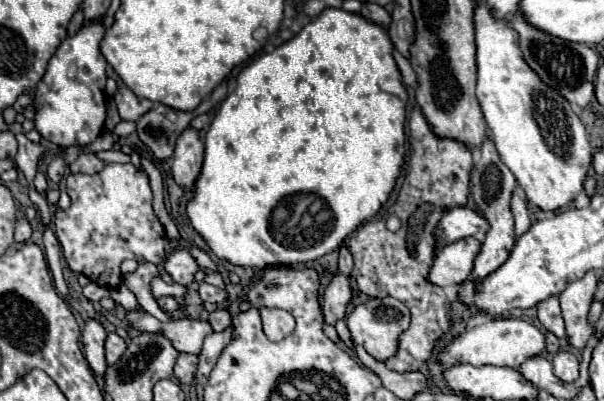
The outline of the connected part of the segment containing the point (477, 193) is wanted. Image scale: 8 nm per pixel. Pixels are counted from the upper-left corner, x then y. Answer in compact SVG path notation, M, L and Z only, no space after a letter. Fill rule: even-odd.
M487 135L483 145L477 149L475 163L473 163L473 169L471 169L471 195L477 203L477 211L489 223L489 231L485 233L481 249L475 257L475 269L471 273L471 279L479 279L479 275L489 275L491 271L495 271L495 267L499 267L499 263L503 263L503 259L507 259L507 255L511 253L511 247L515 245L513 213L511 213L511 207L509 207L515 187L517 187L517 181L515 181L513 173L509 171L507 165L501 163L497 149L495 149L491 137Z

